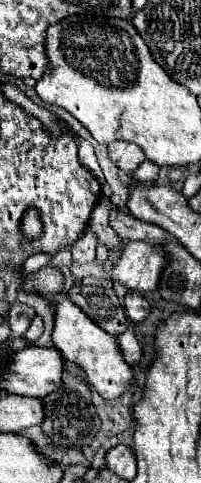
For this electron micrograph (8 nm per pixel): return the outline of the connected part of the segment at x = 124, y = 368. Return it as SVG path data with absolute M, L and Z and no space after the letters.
M41 268L39 272L25 276L21 288L25 290L37 290L43 298L51 300L55 304L55 330L53 330L53 342L55 348L61 352L61 356L77 366L81 366L87 374L87 382L101 394L105 400L115 400L127 392L127 388L133 382L133 368L123 358L123 352L119 348L119 342L115 336L101 330L97 324L93 324L79 306L75 306L69 296L63 292L63 276L55 268Z

